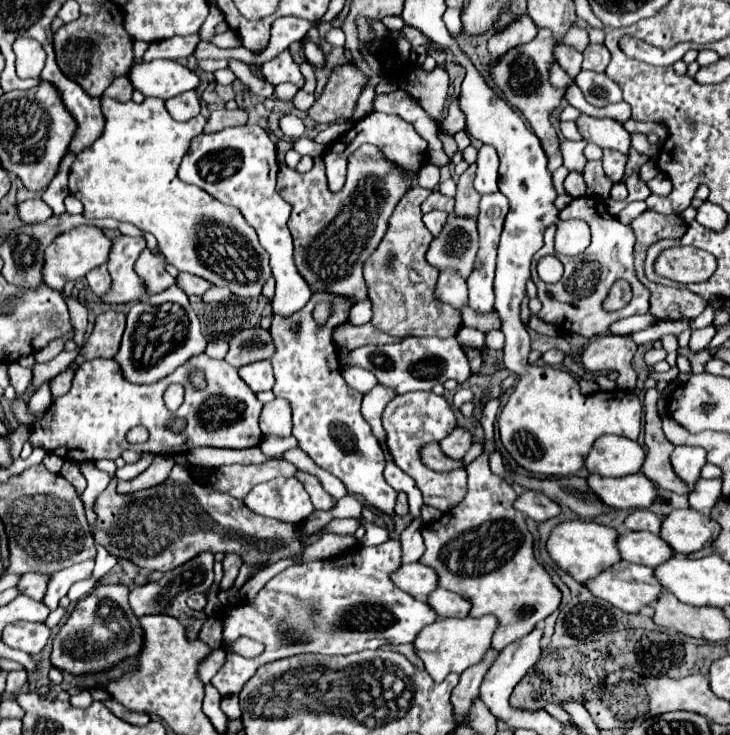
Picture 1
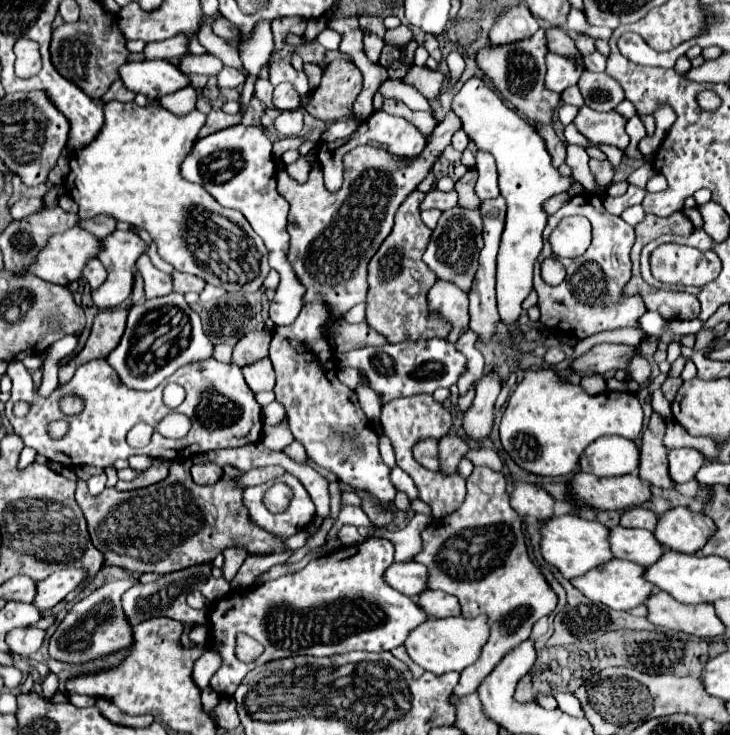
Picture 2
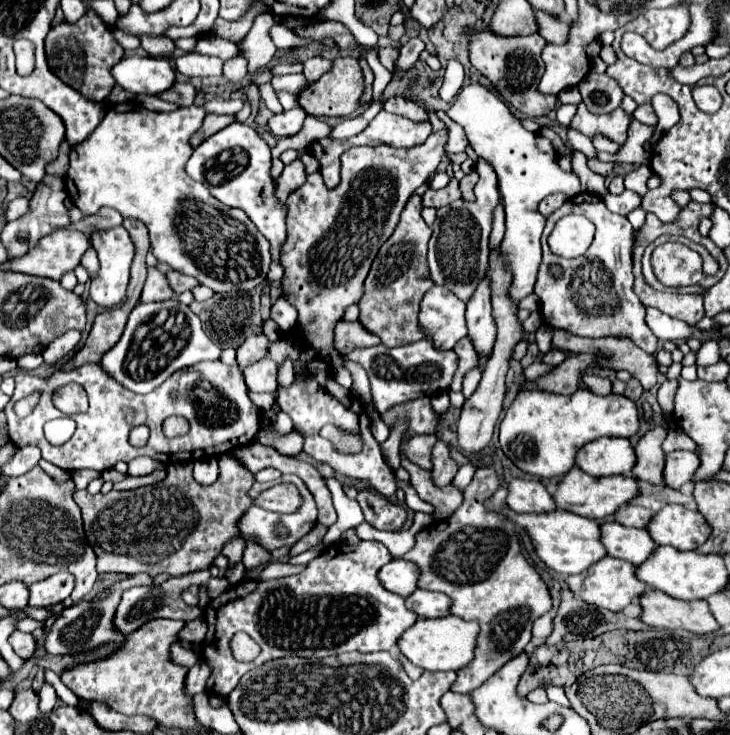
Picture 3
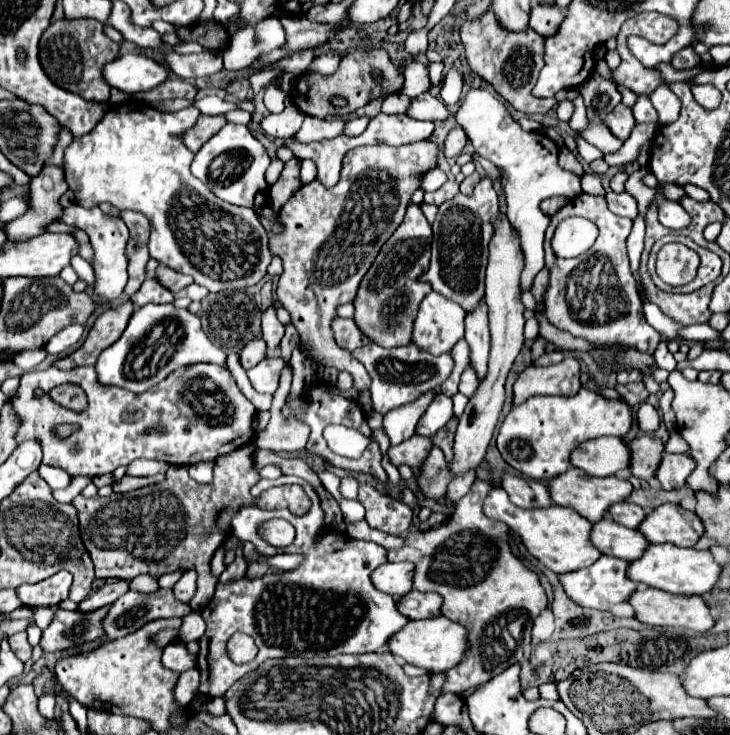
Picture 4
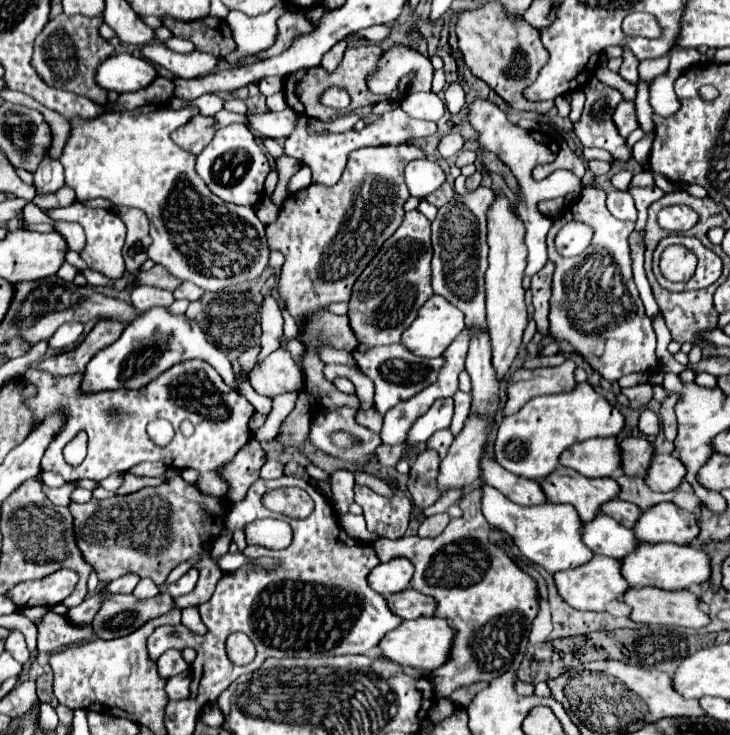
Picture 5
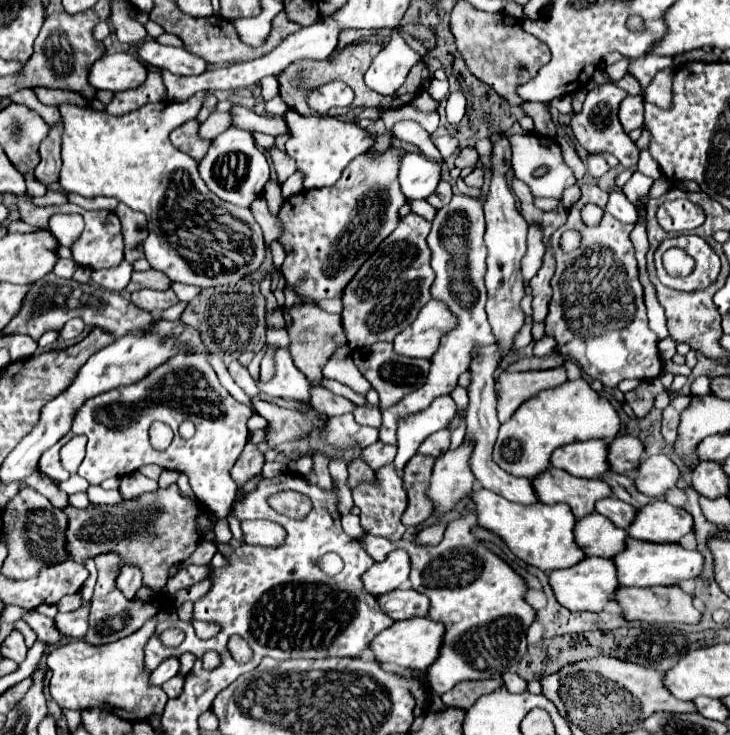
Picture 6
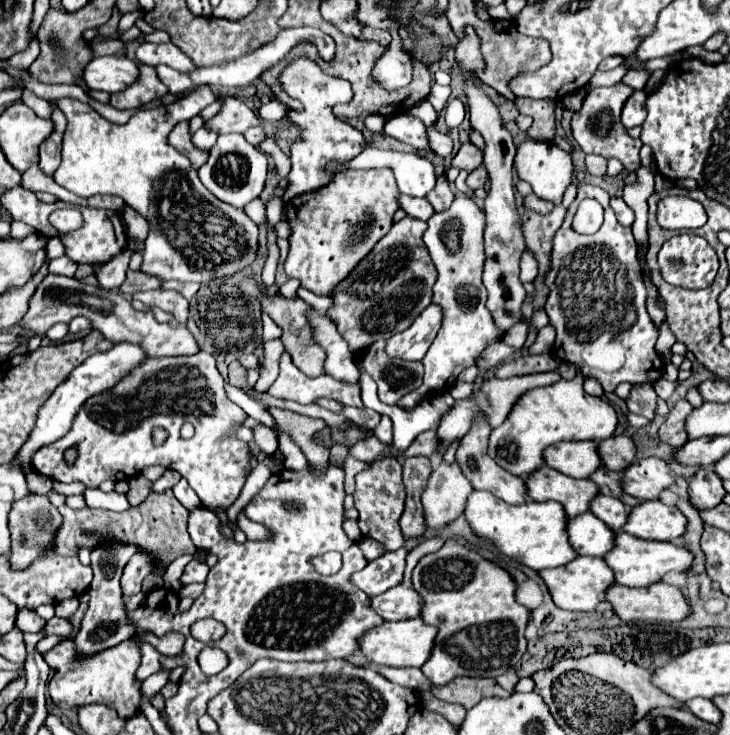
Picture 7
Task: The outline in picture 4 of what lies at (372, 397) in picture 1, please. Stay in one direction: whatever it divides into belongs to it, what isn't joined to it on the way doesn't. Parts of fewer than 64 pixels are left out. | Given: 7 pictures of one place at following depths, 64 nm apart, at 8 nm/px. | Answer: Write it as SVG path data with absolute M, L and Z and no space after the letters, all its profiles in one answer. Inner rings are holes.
M414 142L406 146L360 146L350 150L344 156L342 176L334 188L326 188L318 180L298 188L290 200L278 212L278 224L282 230L274 236L268 236L270 252L278 254L284 262L284 272L278 280L276 296L280 304L290 312L292 324L300 334L302 346L308 350L310 358L322 362L324 366L334 366L338 370L348 370L354 378L354 390L364 390L370 386L370 376L362 368L360 362L352 356L352 352L338 348L330 322L336 316L336 306L352 302L356 296L356 288L380 252L382 244L394 234L394 230L402 224L412 192L418 188L418 178L426 168L436 166L438 148L432 142Z

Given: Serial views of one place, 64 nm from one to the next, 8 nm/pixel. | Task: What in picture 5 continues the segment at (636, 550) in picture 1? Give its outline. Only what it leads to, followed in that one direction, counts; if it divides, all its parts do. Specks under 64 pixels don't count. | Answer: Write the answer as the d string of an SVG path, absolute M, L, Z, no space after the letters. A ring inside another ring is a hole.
M596 514L594 520L584 524L582 542L588 544L594 554L604 554L618 560L622 560L636 546L634 532L606 514Z

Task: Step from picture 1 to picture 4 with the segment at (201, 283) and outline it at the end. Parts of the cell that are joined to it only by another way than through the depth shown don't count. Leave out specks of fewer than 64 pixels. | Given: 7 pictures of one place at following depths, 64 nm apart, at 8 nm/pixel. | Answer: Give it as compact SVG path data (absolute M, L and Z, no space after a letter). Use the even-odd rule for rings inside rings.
M158 266L156 272L154 272L154 276L156 276L156 280L158 280L164 288L168 288L172 294L176 294L180 288L192 284L192 278L190 278L190 276L184 276L184 274L180 274L180 272L172 272L172 270L166 268L166 266Z

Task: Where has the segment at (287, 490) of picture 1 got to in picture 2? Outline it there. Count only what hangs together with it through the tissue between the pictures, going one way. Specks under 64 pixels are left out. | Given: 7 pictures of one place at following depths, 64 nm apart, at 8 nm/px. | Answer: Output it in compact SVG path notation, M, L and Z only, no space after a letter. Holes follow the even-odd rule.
M282 474L276 482L288 482L288 486L294 490L294 498L292 498L290 508L286 512L272 514L262 504L264 490L270 488L272 482L246 488L244 490L244 504L246 504L246 508L250 512L250 520L254 524L258 524L262 530L266 530L286 542L290 536L302 532L314 520L316 510L314 510L314 504L310 500L306 488L300 484L298 478L294 478L292 474Z

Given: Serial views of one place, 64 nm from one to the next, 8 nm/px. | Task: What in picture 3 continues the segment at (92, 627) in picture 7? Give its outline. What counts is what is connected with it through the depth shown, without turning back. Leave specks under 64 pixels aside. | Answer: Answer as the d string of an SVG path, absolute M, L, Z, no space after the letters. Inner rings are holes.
M208 570L194 572L194 574L186 574L186 576L176 576L176 578L170 578L166 584L160 584L160 586L130 588L130 590L126 590L122 594L120 606L116 608L116 614L114 614L114 630L118 634L130 634L130 632L138 630L142 624L146 624L150 620L156 620L156 618L176 618L176 620L202 618L202 610L200 608L192 608L192 606L184 604L184 600L180 598L180 592L186 586L190 586L190 584L206 584L210 598L216 598L220 592L224 592L224 588L230 588L230 582L226 578L212 578Z

